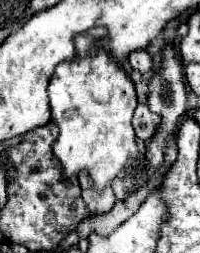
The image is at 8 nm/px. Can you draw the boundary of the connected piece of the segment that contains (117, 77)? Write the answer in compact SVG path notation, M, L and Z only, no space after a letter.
M94 27L78 35L78 61L58 65L48 83L52 121L60 129L52 151L62 163L66 177L86 171L96 191L104 191L120 171L128 169L138 159L138 145L130 123L136 109L134 83L128 79L126 71L114 63L108 51L98 51L94 57L88 55L90 43L106 33L108 31L102 27Z

